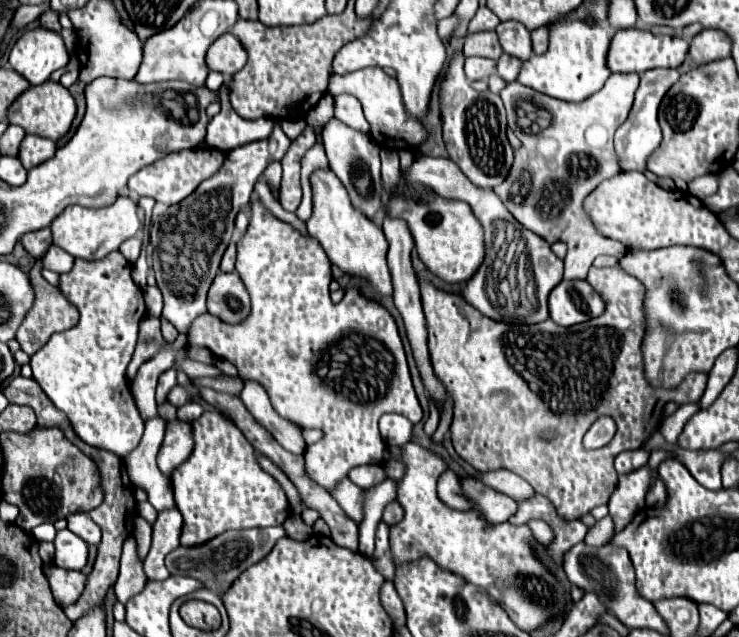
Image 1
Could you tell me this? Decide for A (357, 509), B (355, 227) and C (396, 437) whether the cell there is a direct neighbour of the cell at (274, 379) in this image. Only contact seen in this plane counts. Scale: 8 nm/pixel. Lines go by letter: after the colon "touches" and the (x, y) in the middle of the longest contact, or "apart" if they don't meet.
A: touches (337, 482)
B: touches (321, 246)
C: touches (384, 414)

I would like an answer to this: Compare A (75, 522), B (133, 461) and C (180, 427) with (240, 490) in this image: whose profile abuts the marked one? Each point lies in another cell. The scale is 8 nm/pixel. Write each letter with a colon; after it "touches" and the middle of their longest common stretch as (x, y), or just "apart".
A: apart
B: touches (172, 492)
C: touches (189, 455)

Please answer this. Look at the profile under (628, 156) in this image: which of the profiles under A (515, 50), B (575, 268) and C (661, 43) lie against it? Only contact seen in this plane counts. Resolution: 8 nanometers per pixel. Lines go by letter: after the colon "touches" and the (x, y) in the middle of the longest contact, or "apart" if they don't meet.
A: apart
B: touches (621, 124)
C: touches (660, 67)

